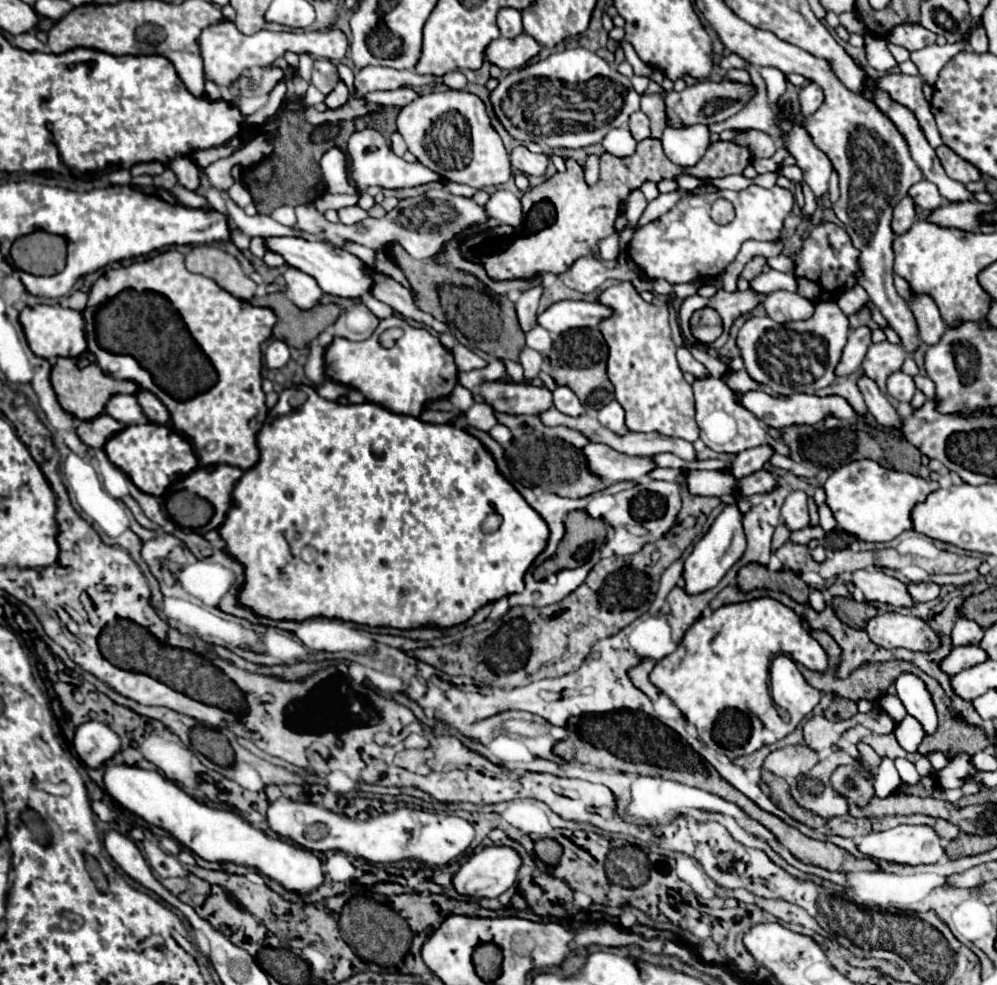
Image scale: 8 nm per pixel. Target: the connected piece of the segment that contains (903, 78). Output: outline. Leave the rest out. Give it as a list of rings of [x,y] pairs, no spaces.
[[[889,73],[887,77],[879,79],[879,85],[897,103],[901,103],[901,105],[913,109],[913,113],[917,113],[917,119],[921,121],[921,127],[925,129],[925,137],[933,147],[939,147],[943,143],[939,131],[937,131],[931,107],[923,97],[919,77],[909,77],[909,75],[903,75],[903,73]]]

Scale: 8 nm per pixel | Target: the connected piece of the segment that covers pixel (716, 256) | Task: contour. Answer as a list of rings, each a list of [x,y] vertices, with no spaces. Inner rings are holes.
[[[749,185],[747,189],[740,191],[719,189],[715,193],[703,192],[700,195],[686,193],[665,215],[635,231],[627,247],[627,257],[639,271],[643,271],[641,275],[645,275],[647,279],[663,277],[671,285],[713,279],[725,271],[725,267],[735,259],[745,241],[777,239],[783,219],[791,213],[793,203],[793,193],[777,185],[773,189]],[[720,197],[731,201],[737,213],[729,225],[717,225],[709,217],[711,205]]]

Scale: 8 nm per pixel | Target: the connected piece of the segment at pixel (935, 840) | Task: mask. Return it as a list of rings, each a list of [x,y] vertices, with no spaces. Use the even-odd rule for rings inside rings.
[[[899,825],[899,827],[887,829],[887,831],[869,833],[869,835],[861,837],[857,847],[859,847],[859,851],[863,851],[869,857],[885,859],[885,861],[895,861],[895,863],[907,863],[907,865],[937,863],[939,859],[943,859],[947,855],[941,837],[929,825]]]

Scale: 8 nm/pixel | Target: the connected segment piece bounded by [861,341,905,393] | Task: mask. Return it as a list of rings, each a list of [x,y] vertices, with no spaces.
[[[889,341],[883,343],[873,343],[861,363],[861,369],[865,371],[867,377],[871,377],[879,389],[885,393],[885,379],[899,371],[905,361],[905,351],[899,345],[893,345]]]

